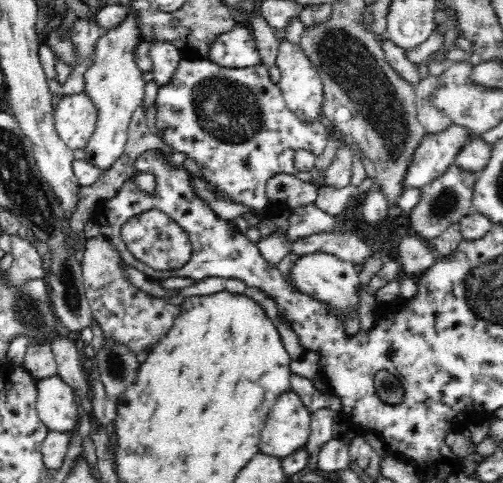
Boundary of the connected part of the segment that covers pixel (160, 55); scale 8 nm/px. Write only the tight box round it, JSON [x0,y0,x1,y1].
[150,42,181,86]

